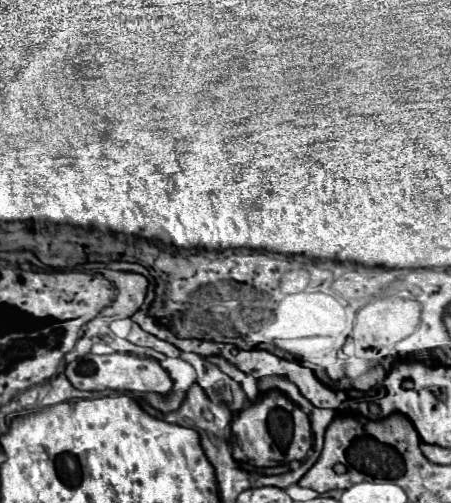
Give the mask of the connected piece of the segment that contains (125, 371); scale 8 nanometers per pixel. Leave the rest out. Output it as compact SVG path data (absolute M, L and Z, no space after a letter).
M98 355L98 363L92 361L92 357L80 357L66 365L66 377L76 389L82 391L104 391L104 389L116 389L116 391L154 391L160 395L166 395L172 389L172 379L168 373L160 367L156 359L148 357L134 357L134 355Z

